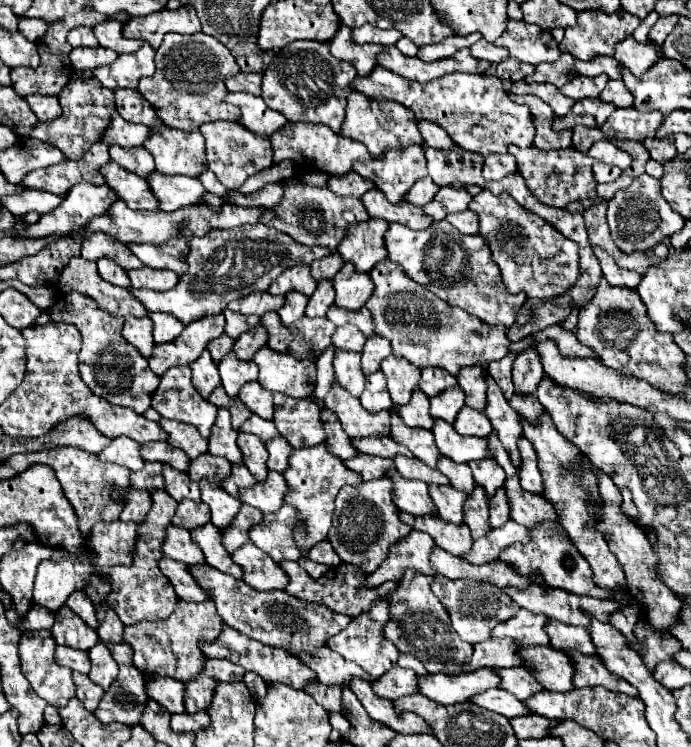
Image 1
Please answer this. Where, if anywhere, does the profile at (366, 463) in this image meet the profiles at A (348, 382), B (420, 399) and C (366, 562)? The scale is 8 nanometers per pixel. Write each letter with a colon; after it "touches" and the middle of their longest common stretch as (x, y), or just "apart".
A: apart
B: apart
C: touches (374, 479)

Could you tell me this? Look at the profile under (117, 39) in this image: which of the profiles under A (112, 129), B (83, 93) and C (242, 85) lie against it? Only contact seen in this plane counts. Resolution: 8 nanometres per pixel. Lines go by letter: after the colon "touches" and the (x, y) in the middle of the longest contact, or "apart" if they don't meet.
A: apart
B: apart
C: apart

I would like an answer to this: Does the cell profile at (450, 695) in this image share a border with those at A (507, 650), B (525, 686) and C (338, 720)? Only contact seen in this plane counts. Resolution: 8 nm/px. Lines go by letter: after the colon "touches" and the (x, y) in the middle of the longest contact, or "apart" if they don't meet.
A: touches (478, 669)
B: touches (498, 677)
C: apart

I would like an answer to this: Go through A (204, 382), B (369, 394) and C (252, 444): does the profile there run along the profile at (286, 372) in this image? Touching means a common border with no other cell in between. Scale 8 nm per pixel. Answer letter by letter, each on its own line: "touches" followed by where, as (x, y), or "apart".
A: apart
B: apart
C: apart

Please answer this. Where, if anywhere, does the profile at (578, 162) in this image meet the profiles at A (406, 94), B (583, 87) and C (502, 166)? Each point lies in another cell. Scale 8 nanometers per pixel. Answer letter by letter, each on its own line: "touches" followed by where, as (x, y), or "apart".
A: touches (518, 146)
B: apart
C: touches (514, 158)

